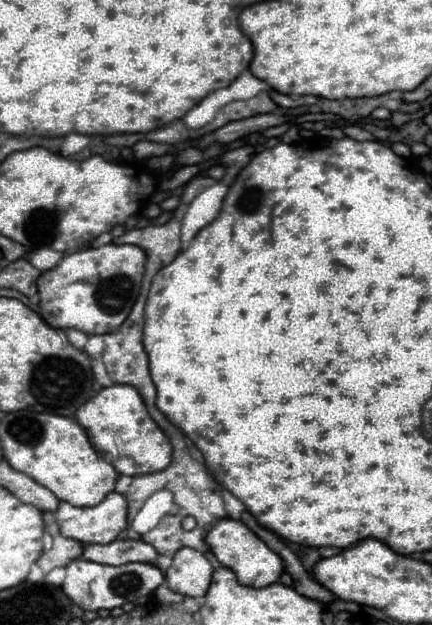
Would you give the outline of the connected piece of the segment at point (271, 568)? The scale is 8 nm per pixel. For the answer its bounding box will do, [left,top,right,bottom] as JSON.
[205,519,283,587]

